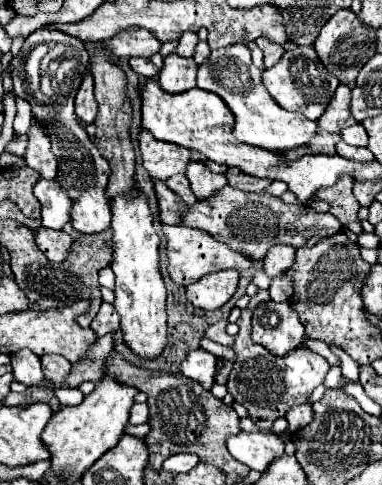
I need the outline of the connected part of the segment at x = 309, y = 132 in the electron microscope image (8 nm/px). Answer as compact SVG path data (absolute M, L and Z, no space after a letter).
M233 44L227 48L213 50L211 56L199 66L197 72L197 88L215 92L225 100L225 104L235 114L233 134L237 140L259 146L265 150L295 150L305 146L317 134L317 122L307 120L295 112L283 110L263 88L261 70L257 70L251 62L251 52L245 44Z

